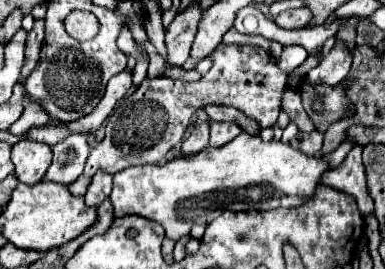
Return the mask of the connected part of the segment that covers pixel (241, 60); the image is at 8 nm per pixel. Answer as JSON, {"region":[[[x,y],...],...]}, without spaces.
{"region":[[[219,43],[208,58],[212,60],[213,65],[209,73],[203,75],[197,83],[153,79],[143,81],[133,93],[125,95],[125,99],[117,103],[119,107],[115,107],[113,115],[109,115],[107,119],[105,139],[95,149],[91,149],[83,175],[67,187],[69,193],[75,197],[83,197],[91,183],[91,177],[99,167],[103,167],[107,173],[117,173],[131,165],[163,161],[167,151],[183,139],[191,115],[199,107],[209,103],[231,105],[243,111],[253,121],[257,121],[261,127],[273,127],[279,115],[279,103],[287,86],[289,73],[279,71],[275,59],[255,45]]]}

